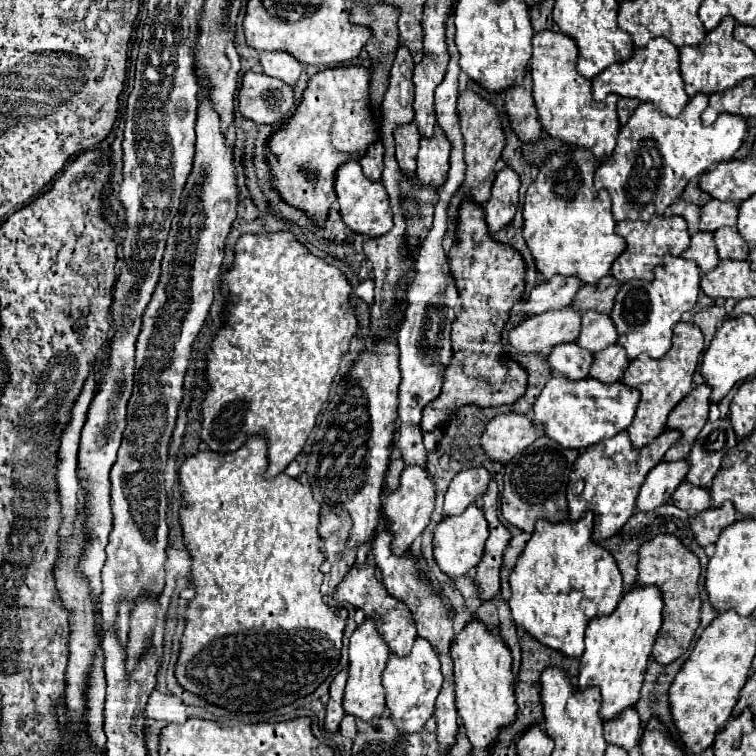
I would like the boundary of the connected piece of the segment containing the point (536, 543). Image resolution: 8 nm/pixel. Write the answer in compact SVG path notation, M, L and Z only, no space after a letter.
M585 512L579 520L567 520L567 522L549 522L539 520L535 524L535 530L521 552L513 574L511 574L511 616L515 624L523 626L525 632L535 636L545 646L559 650L567 656L579 658L583 654L583 634L593 616L605 616L611 610L615 610L615 604L619 602L623 594L623 578L615 564L615 558L607 548L599 546L593 540L593 512Z

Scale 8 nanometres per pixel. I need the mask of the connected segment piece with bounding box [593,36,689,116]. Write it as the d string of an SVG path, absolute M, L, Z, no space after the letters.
M663 36L649 40L645 48L635 48L629 60L615 62L593 78L595 100L603 100L609 92L625 98L639 98L641 102L653 102L659 108L659 112L667 116L679 116L689 102L689 96L683 88L681 72L679 72L679 48L673 46Z

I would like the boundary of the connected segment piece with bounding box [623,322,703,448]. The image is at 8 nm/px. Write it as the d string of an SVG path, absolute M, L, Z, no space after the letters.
M679 322L673 328L673 346L663 358L653 360L651 356L641 354L629 362L629 368L623 374L623 382L641 390L641 402L637 406L631 428L627 428L629 438L633 444L637 444L637 448L643 448L645 444L653 442L665 430L669 412L691 392L693 374L697 370L701 352L703 352L703 332L699 330L699 326L691 322Z

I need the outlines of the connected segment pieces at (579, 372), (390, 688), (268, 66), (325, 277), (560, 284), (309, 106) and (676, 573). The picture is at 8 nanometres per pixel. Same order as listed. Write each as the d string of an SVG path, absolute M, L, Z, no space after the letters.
M565 342L553 348L553 352L549 354L549 364L551 370L561 372L571 380L579 380L589 374L593 356L595 356L593 352L581 348L577 342Z
M417 636L413 650L407 656L389 654L385 672L383 672L383 686L387 692L387 708L391 710L391 718L401 734L419 732L425 722L431 718L435 710L435 700L439 696L439 688L443 684L443 676L439 670L439 658L431 648L427 638Z
M261 52L261 68L267 76L279 78L289 86L295 86L305 66L289 52Z
M281 230L281 232L265 232L265 234L243 234L235 246L235 262L231 266L231 270L225 274L225 284L229 290L229 304L227 304L227 320L225 326L217 332L209 352L207 352L207 396L201 404L201 412L203 412L203 428L199 432L201 440L207 442L207 446L215 452L233 452L237 450L251 434L257 434L261 430L265 430L267 434L267 444L269 444L269 468L265 476L275 476L279 472L283 472L287 468L287 464L291 460L295 460L295 456L303 450L309 434L313 432L315 424L317 424L317 416L321 414L323 404L329 398L331 392L331 384L333 378L339 372L339 364L343 360L343 356L349 352L349 344L351 338L355 336L359 322L357 322L357 314L355 308L351 304L351 292L353 286L347 280L347 276L337 268L327 264L323 258L311 254L307 250L307 246L303 246L295 234L291 230Z
M555 274L549 280L541 280L531 290L527 304L523 306L523 312L527 316L533 316L533 314L539 314L539 312L545 312L545 310L563 308L563 306L573 302L579 286L581 286L581 280L577 280L575 276Z
M337 66L311 76L307 90L303 92L303 100L297 106L291 120L269 138L267 160L273 170L273 186L279 190L285 202L305 210L319 224L323 224L331 204L337 200L333 188L335 170L341 164L345 164L345 160L359 160L367 152L367 148L375 140L379 140L371 108L369 82L371 82L371 70L365 66Z
M663 534L655 536L643 548L639 548L639 564L637 564L639 584L657 584L663 592L663 626L657 634L655 646L653 646L653 658L659 664L669 664L677 660L681 654L687 652L691 638L701 622L701 594L699 594L699 574L701 564L699 558L683 546L683 542L677 536Z

